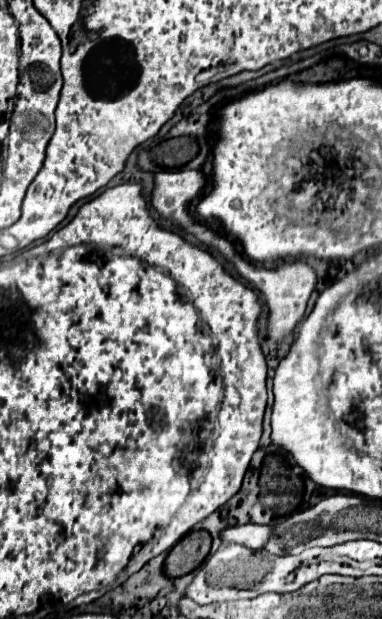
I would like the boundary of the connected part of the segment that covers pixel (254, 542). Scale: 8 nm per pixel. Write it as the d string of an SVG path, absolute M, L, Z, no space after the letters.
M244 524L244 526L230 526L220 532L220 540L224 544L240 544L250 550L260 550L260 544L268 540L268 532L272 526L260 526L260 524Z

